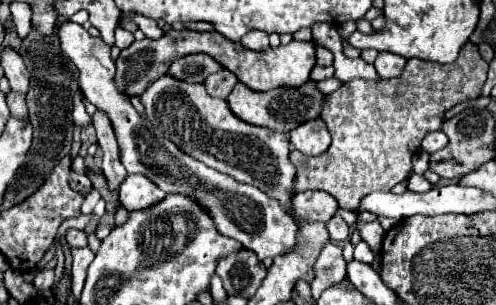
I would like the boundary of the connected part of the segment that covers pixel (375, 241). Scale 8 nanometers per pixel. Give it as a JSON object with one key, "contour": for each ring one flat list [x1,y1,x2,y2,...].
{"contour":[[356,219,356,229,358,229,361,239,367,242,374,251,381,251,383,236,386,232,380,227,378,220,362,223,360,219]]}

